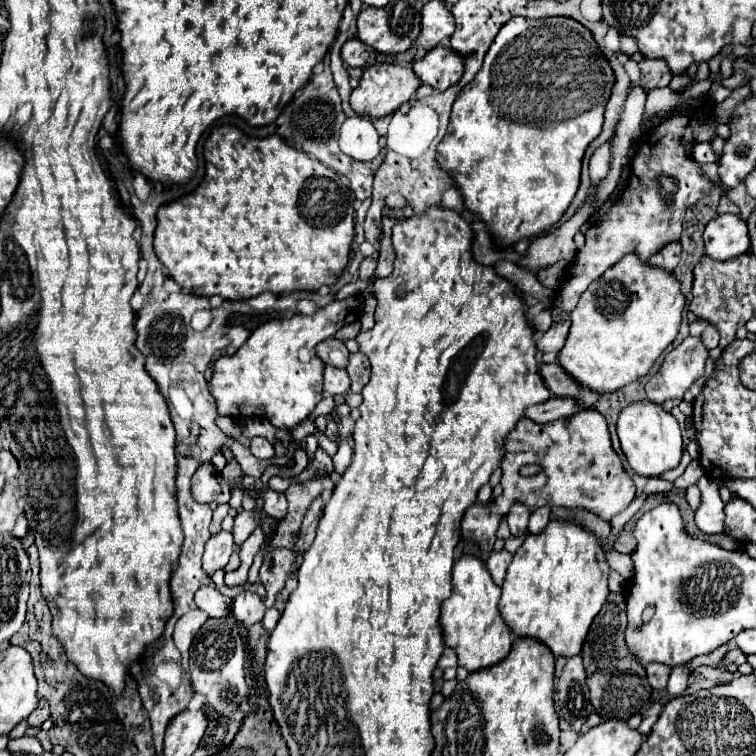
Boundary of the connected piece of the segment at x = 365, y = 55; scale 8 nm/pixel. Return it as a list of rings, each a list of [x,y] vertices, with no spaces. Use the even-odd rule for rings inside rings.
[[[350,39],[342,47],[342,59],[348,67],[368,67],[376,61],[376,51],[358,39]]]

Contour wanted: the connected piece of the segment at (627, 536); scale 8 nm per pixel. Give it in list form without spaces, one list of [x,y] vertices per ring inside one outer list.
[[[628,523],[626,527],[624,527],[624,531],[620,533],[620,537],[616,539],[616,543],[614,543],[614,549],[618,551],[618,553],[634,553],[634,547],[636,547],[636,541],[632,539],[632,523]]]

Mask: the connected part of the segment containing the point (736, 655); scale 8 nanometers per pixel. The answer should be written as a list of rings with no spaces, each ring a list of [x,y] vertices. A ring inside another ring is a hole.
[[[736,648],[728,652],[728,655],[726,655],[726,657],[720,661],[720,665],[718,665],[716,669],[720,669],[720,671],[728,671],[728,665],[731,663],[740,666],[745,662],[747,662],[747,655],[744,654],[739,648]]]

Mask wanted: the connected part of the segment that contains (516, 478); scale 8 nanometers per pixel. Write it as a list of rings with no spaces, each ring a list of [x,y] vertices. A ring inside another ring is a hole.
[[[586,409],[566,421],[552,423],[534,423],[528,417],[522,417],[516,429],[506,437],[500,485],[504,489],[500,497],[484,505],[472,505],[462,521],[462,537],[476,541],[484,551],[492,551],[498,523],[514,501],[522,501],[530,509],[542,505],[582,507],[594,511],[602,519],[612,519],[632,503],[636,493],[632,479],[612,449],[608,423],[596,409]],[[524,465],[538,465],[540,471],[532,477],[522,477],[520,469]]]

